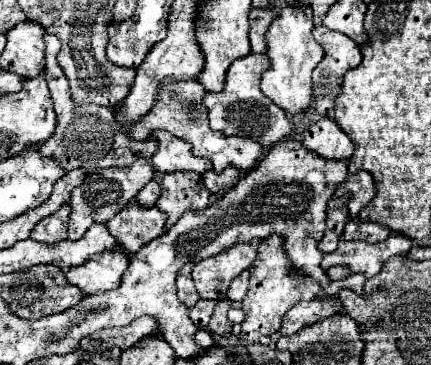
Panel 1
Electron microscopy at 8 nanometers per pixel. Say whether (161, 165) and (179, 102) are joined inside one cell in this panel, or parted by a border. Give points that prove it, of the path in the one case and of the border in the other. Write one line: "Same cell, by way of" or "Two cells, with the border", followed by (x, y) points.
Two cells, with the border (150, 138), (154, 131), (169, 131), (174, 137), (190, 143), (194, 155), (210, 159), (213, 168)

